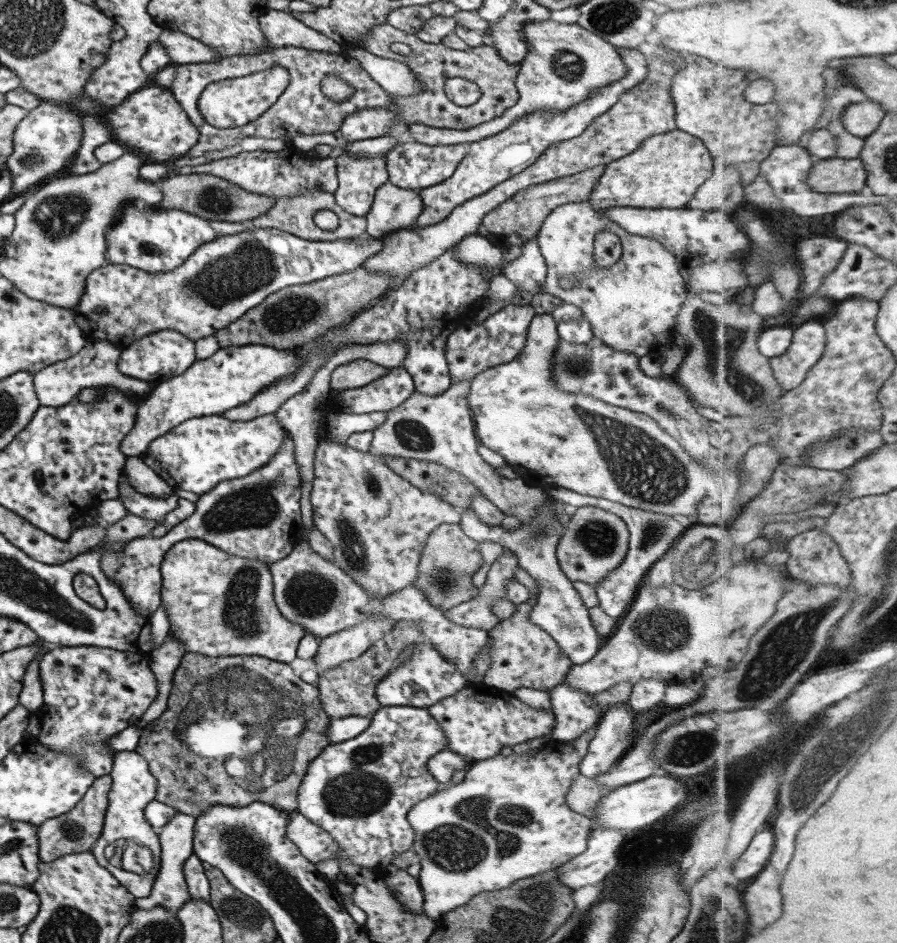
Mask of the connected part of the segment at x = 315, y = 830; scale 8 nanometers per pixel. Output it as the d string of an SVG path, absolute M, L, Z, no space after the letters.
M298 812L292 815L286 827L286 836L299 848L310 861L318 865L321 860L337 857L339 846L329 832L312 824L308 818Z

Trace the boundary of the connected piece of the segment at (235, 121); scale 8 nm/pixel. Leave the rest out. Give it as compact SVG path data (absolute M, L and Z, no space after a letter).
M281 65L248 76L210 82L200 95L198 106L206 123L215 128L245 127L266 112L289 85L290 73Z

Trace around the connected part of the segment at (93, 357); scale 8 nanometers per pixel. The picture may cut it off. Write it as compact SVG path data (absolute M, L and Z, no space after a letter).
M88 339L78 354L66 360L52 363L33 374L33 385L42 406L61 407L76 399L81 389L94 386L112 386L123 392L133 394L149 394L154 385L145 380L126 376L118 370L118 359L121 349L106 340Z

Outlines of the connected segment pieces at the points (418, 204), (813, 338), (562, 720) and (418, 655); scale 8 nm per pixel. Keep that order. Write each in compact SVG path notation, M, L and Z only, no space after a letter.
M388 181L377 188L371 211L365 215L366 235L382 238L396 230L411 228L422 211L423 200L419 190L398 188Z
M810 319L796 329L790 350L779 357L771 358L775 377L785 390L801 386L809 372L821 362L829 347L828 328L825 324Z
M560 683L549 692L555 725L552 729L551 739L559 742L572 742L589 728L595 728L604 713L603 708L595 701L594 693L582 692L580 689L570 686L568 683Z
M422 639L422 643L411 649L411 657L376 685L375 695L382 707L428 708L447 696L454 696L468 684L449 658L442 656L429 640Z

